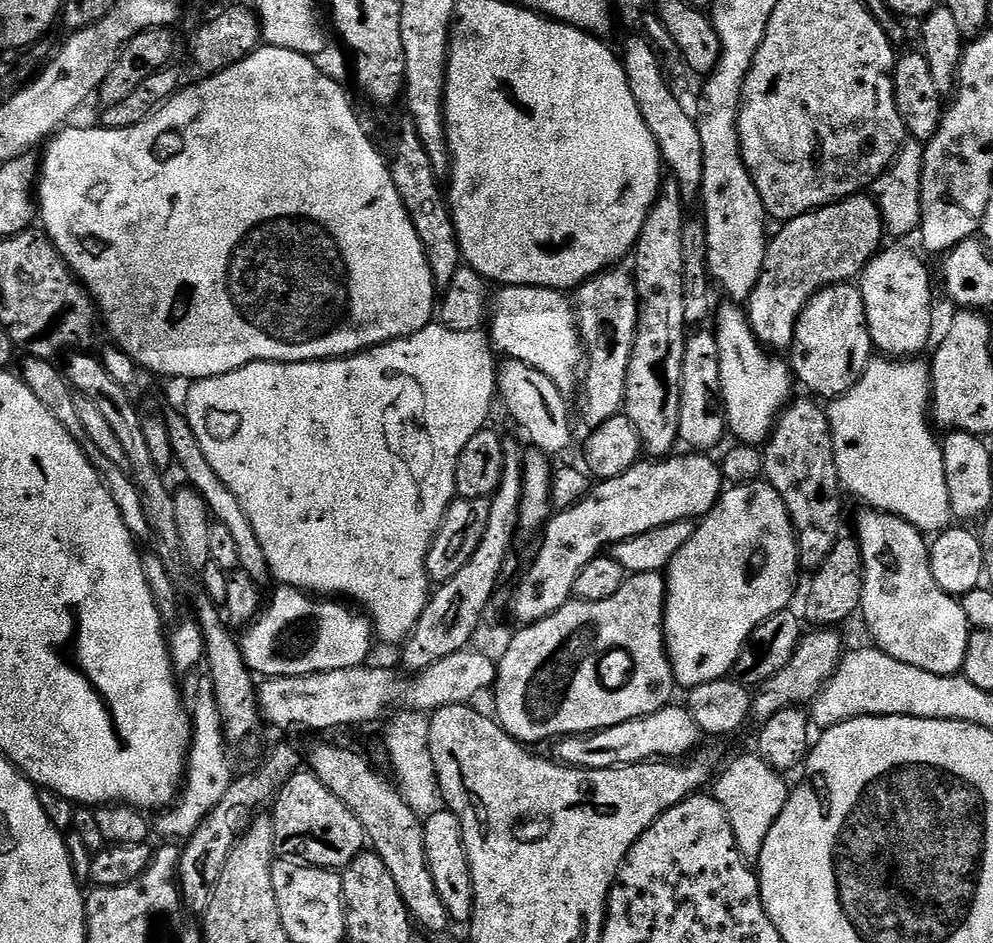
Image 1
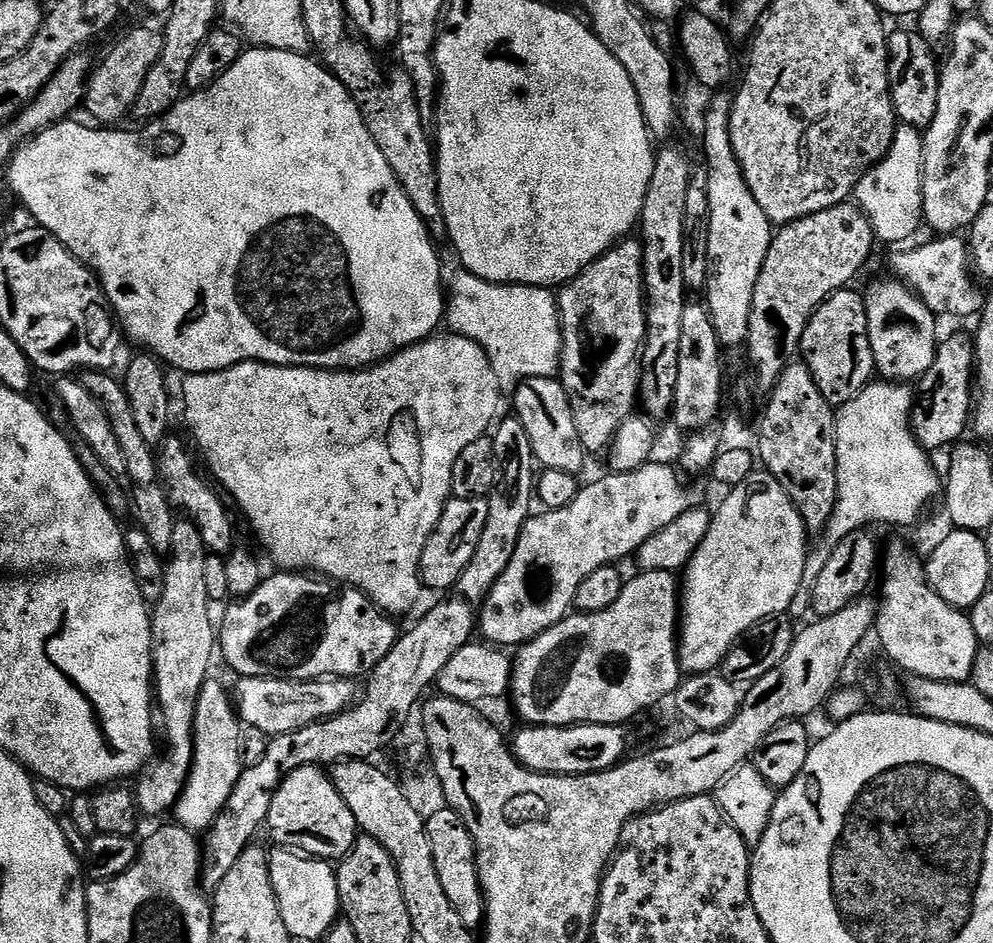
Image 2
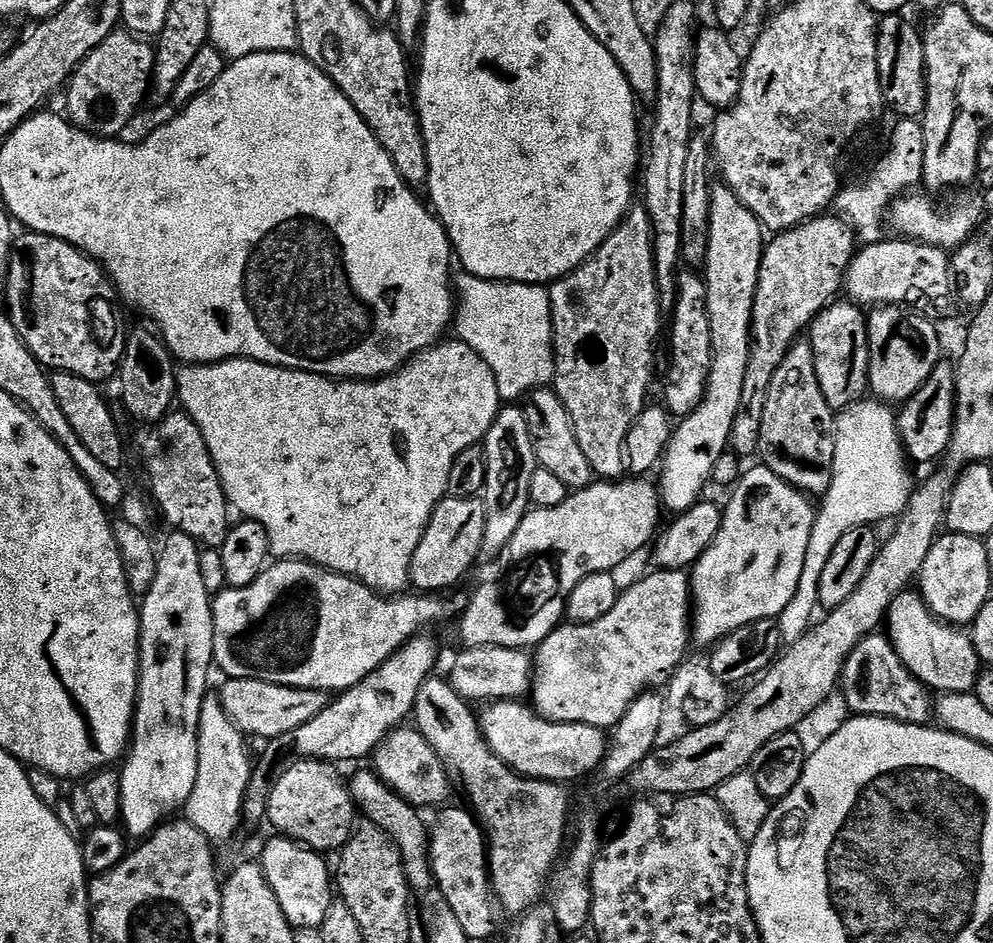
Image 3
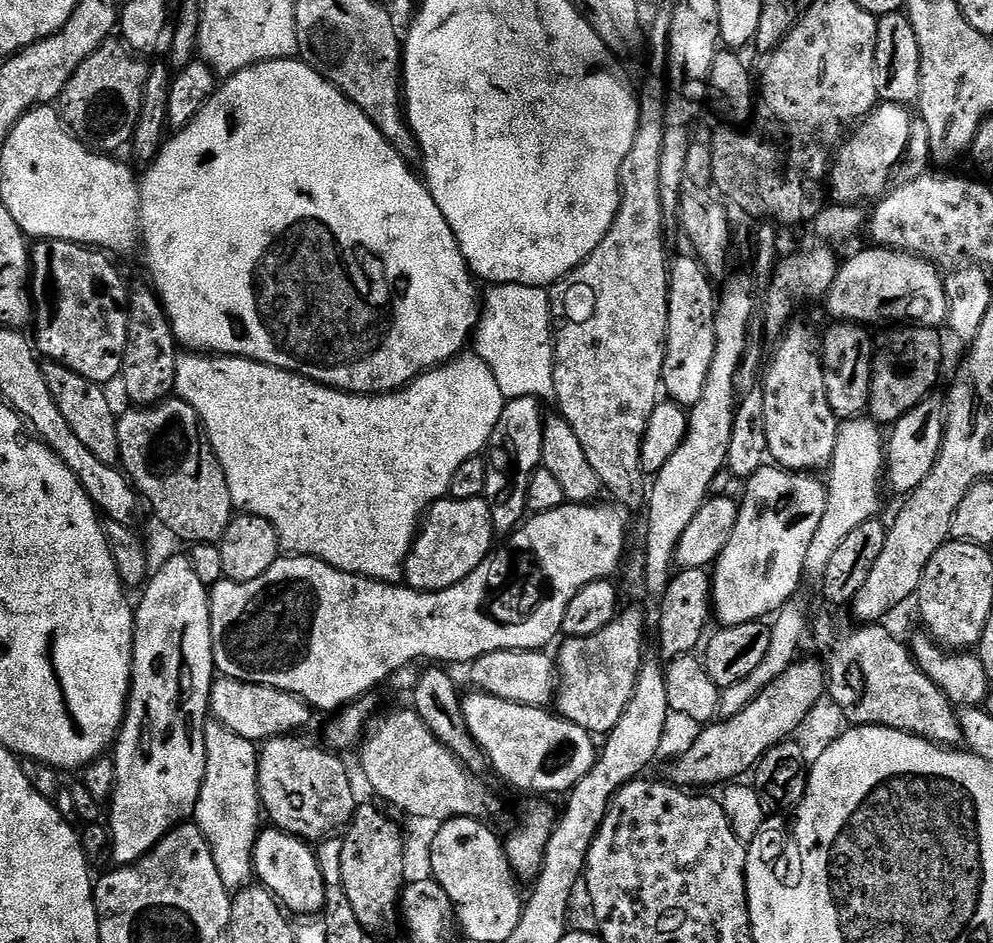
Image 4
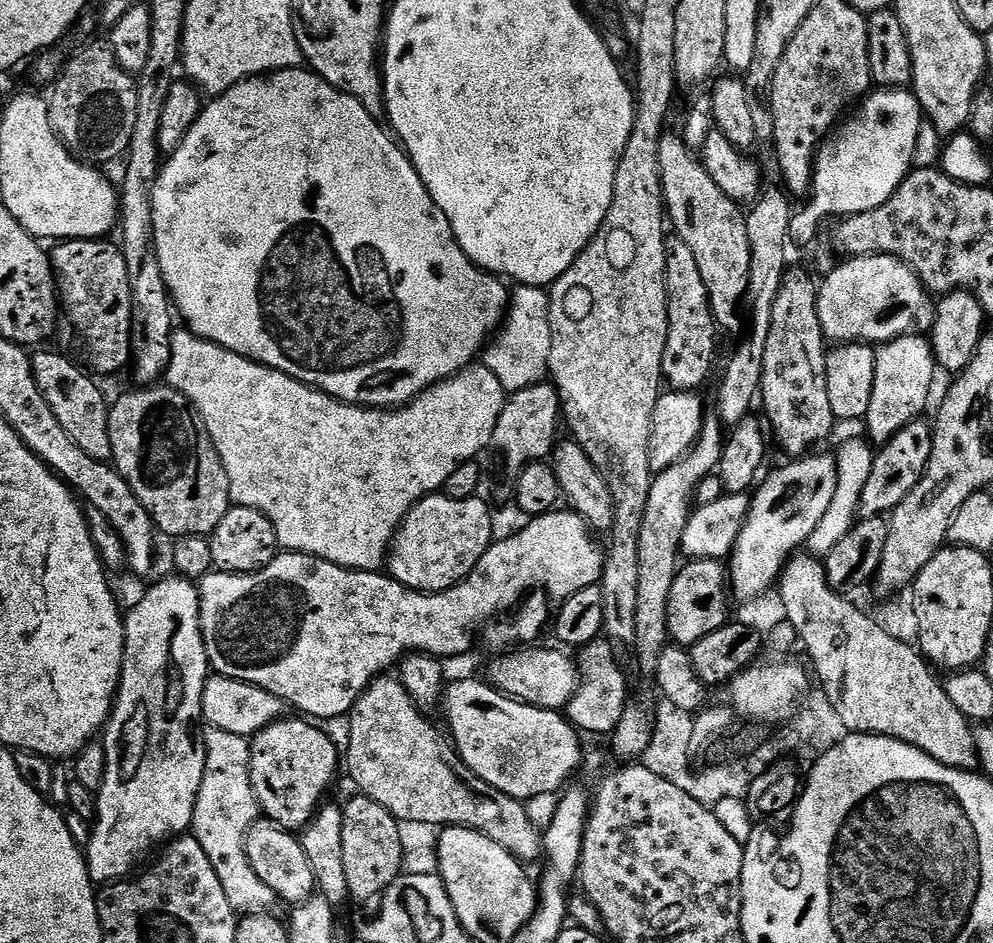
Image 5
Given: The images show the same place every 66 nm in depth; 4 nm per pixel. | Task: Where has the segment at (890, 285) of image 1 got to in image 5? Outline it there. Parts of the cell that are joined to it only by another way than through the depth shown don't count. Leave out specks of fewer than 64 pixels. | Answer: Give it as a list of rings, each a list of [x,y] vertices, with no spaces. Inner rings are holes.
[[[927,335],[903,336],[876,348],[874,390],[870,394],[870,410],[866,410],[862,421],[863,427],[868,427],[867,439],[873,445],[883,446],[909,422],[919,420],[925,415],[924,407],[932,396],[936,372],[938,373],[936,356]]]

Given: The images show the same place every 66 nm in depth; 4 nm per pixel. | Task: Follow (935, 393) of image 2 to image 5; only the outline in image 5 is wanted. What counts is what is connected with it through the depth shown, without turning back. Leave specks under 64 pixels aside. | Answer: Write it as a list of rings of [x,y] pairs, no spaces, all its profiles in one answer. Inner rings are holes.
[[[924,418],[912,420],[873,455],[870,478],[866,478],[866,487],[862,490],[860,499],[859,519],[887,517],[904,501],[906,494],[910,494],[910,490],[918,486],[924,476],[932,449],[932,424],[926,421]]]

